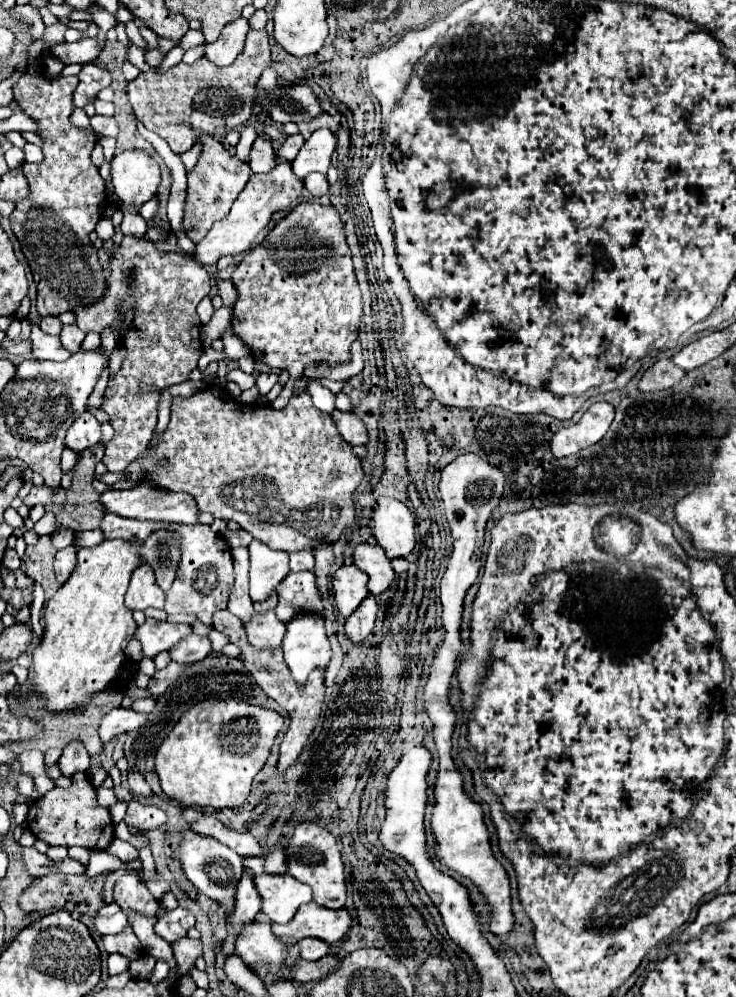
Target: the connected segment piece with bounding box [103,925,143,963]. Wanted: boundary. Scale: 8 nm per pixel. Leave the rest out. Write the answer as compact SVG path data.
M127 925L121 933L117 935L103 935L103 947L105 951L111 955L111 953L119 953L123 957L127 957L127 961L135 961L143 955L143 947L141 947L141 941L137 939L137 935L133 933L131 925Z

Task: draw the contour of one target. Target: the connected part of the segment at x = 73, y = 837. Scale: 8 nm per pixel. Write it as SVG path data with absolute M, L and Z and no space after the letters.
M75 773L71 787L61 789L55 787L41 799L29 805L27 815L29 831L45 841L47 845L61 845L61 847L87 847L87 849L107 849L115 839L115 823L107 807L97 803L95 787L91 785L87 773Z

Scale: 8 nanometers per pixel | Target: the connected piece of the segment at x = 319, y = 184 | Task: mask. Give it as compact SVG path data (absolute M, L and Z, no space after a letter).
M311 173L309 177L305 177L305 189L315 197L315 199L321 199L327 195L327 189L329 189L329 183L325 179L325 175L321 173Z

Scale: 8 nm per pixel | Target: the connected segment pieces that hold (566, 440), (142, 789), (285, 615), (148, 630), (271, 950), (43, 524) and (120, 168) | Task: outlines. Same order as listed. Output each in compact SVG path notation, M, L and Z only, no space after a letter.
M593 403L577 425L555 433L551 441L553 455L561 459L561 457L575 455L581 449L587 449L589 445L595 445L597 441L601 441L601 437L605 437L613 417L615 417L613 405Z
M129 769L129 789L137 795L137 797L147 797L151 795L151 787L147 785L143 773L135 771L135 769Z
M311 571L289 573L281 585L277 585L279 603L275 607L277 617L287 623L301 611L323 613L323 601L315 591L315 575Z
M147 619L143 625L135 629L135 639L139 639L143 657L153 659L161 651L169 651L173 645L177 645L185 635L191 633L189 625L171 625L167 621Z
M251 923L237 939L237 955L249 965L257 967L257 973L277 973L275 977L287 979L291 965L299 959L299 947L285 947L271 933L269 923Z
M47 511L37 523L35 523L35 531L37 535L53 535L55 531L59 531L61 527L55 523L55 513Z
M123 151L111 161L111 181L119 209L139 211L149 201L161 181L155 159L143 151Z

